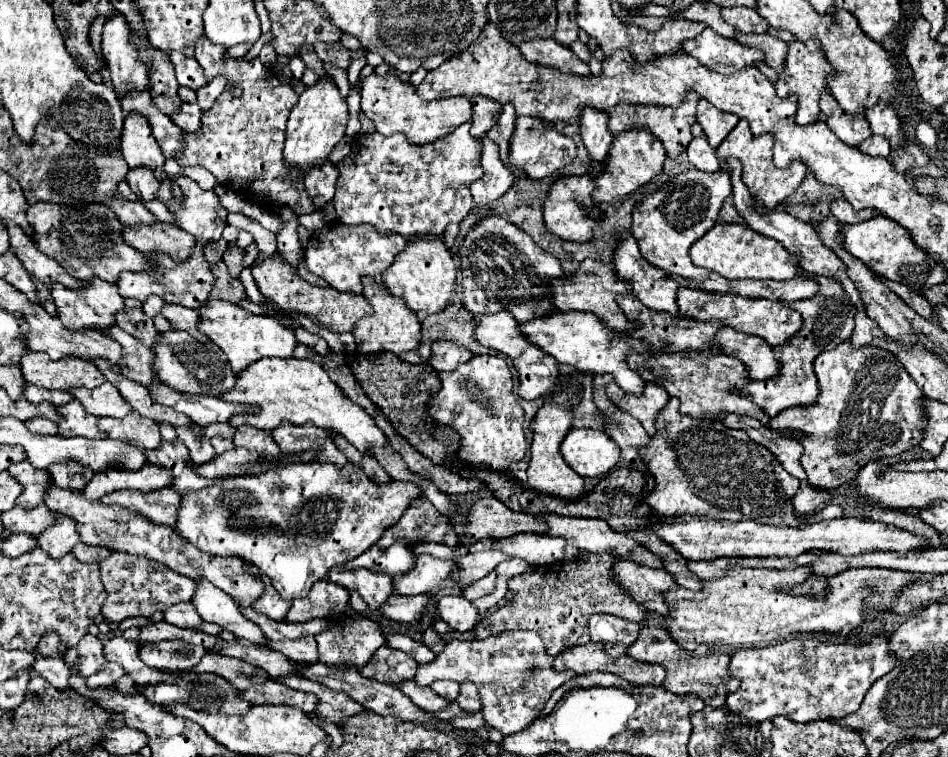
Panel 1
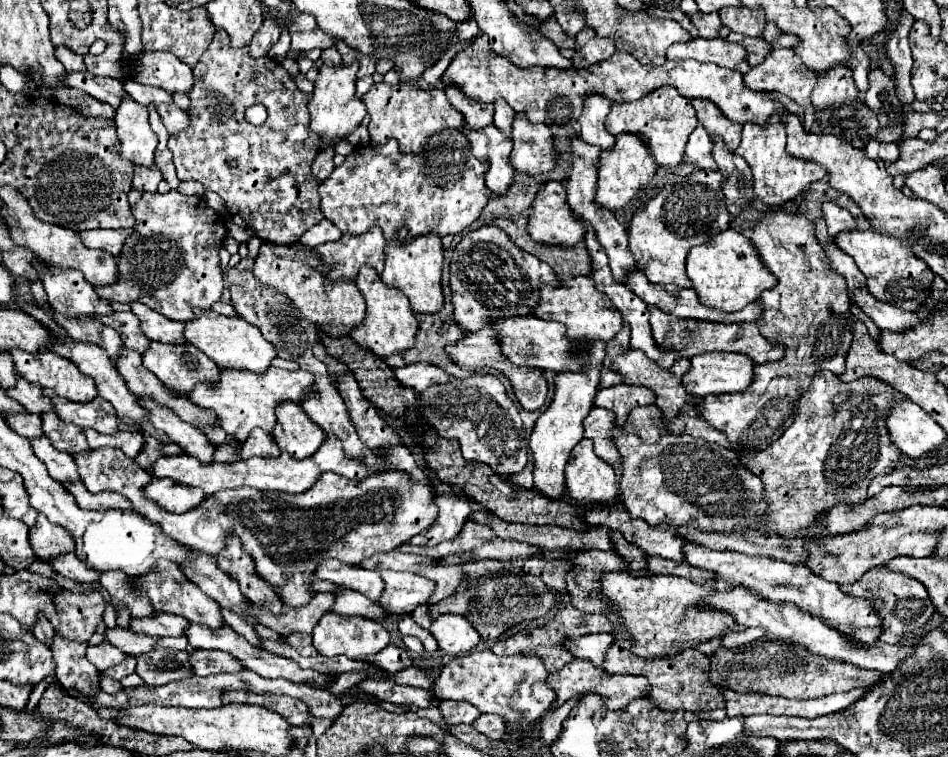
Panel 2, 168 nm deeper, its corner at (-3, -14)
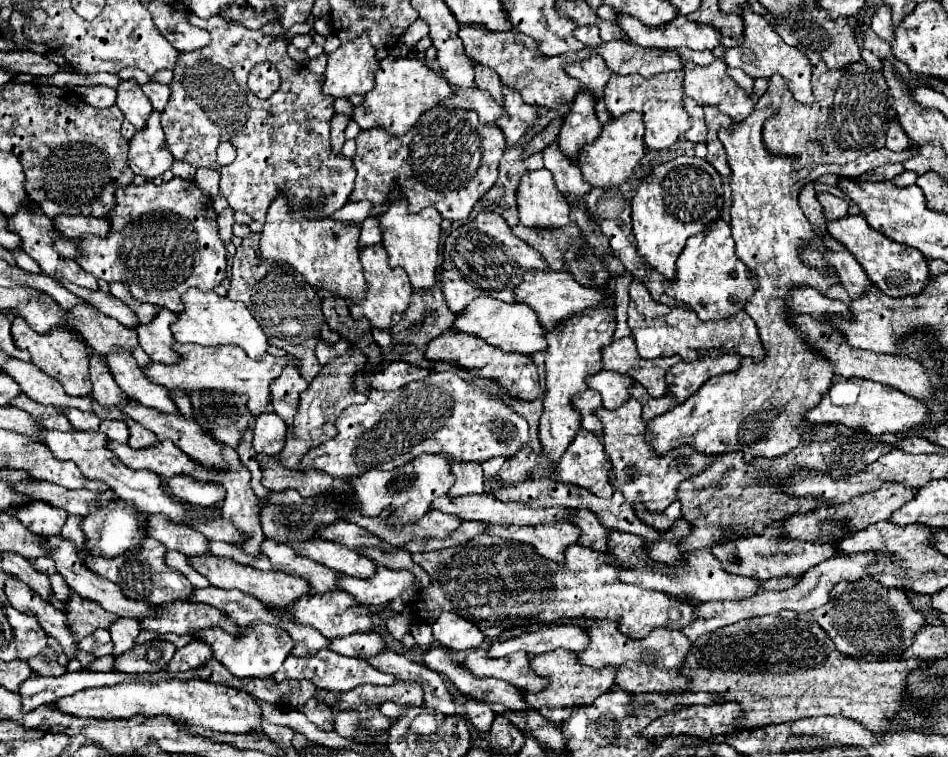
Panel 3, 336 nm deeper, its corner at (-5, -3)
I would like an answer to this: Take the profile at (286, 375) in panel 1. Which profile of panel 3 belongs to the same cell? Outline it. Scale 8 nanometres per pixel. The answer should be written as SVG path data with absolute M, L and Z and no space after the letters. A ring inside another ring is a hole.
M174 343L176 351L180 353L182 361L176 365L162 365L162 363L150 363L144 367L144 373L150 379L156 379L156 383L168 387L168 389L182 389L186 393L190 391L224 391L224 393L234 393L234 395L246 395L246 407L252 415L252 419L260 417L268 405L270 405L270 383L280 377L284 365L298 365L298 359L284 355L284 357L272 357L264 355L262 359L250 359L240 347L232 345L214 345L214 347L204 347L204 345L182 345Z

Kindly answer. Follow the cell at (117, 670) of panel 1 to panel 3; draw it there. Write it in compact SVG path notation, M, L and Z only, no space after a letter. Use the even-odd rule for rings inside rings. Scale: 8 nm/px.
M118 619L116 623L112 623L108 631L112 633L112 641L114 641L114 657L124 655L136 645L138 629L140 623L136 619Z

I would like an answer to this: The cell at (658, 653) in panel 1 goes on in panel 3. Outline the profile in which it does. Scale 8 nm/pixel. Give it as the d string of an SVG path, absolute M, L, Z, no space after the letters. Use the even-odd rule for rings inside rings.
M600 621L588 627L590 631L590 645L586 651L578 655L580 663L602 669L606 665L618 667L616 685L630 693L686 693L690 691L688 679L680 673L686 653L692 647L692 641L680 631L664 631L656 629L652 635L644 639L628 639L620 633L616 623Z

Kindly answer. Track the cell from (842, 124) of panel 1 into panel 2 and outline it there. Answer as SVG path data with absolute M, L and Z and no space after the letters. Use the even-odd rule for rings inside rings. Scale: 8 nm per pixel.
M834 66L822 78L818 78L810 100L816 110L832 110L834 106L842 106L848 102L856 102L858 88L854 86L854 78L846 66Z

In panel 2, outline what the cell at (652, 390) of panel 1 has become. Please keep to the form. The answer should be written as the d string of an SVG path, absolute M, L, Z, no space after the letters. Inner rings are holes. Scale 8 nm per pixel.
M616 384L610 388L600 388L594 406L602 406L614 412L616 426L624 426L628 412L636 406L648 406L654 404L654 392L644 386L628 386L628 384Z

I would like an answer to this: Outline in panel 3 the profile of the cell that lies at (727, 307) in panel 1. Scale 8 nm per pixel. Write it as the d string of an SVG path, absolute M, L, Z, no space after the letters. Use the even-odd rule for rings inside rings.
M634 279L630 285L630 307L628 307L628 327L636 341L638 353L644 359L670 357L678 353L684 361L694 361L712 353L740 353L742 357L764 359L764 347L756 329L756 323L748 317L746 311L738 311L726 319L702 321L698 315L686 307L666 307L652 301L648 289L640 279Z

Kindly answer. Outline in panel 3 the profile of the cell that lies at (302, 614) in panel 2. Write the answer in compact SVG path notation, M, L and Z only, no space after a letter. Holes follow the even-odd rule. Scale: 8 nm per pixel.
M212 557L212 559L190 559L192 567L204 575L212 585L220 587L220 589L238 589L246 595L252 595L256 599L260 599L264 605L270 607L286 607L286 605L294 605L298 599L302 599L304 595L312 595L312 585L306 579L294 577L294 575L284 575L282 571L258 571L254 567L248 565L240 565L228 557Z

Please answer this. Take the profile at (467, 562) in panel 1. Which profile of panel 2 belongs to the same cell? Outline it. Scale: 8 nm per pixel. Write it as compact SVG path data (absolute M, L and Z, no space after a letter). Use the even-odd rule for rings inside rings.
M436 566L436 568L426 568L420 572L424 578L430 578L432 582L436 582L436 590L434 594L430 596L428 604L436 604L440 600L444 600L446 596L450 596L458 584L460 584L460 578L458 578L458 566Z

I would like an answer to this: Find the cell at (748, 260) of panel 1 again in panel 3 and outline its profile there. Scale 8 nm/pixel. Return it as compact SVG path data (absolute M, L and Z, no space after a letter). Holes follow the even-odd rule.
M722 219L714 221L706 231L694 235L686 241L686 247L676 263L678 277L674 285L668 287L668 295L690 305L692 311L698 313L700 319L724 319L744 309L744 303L756 291L758 279L756 273L750 271L738 257L734 249L734 239L730 235L730 225Z

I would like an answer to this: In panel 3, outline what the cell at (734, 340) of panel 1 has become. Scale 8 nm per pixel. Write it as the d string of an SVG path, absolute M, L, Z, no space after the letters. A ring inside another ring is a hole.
M724 353L718 357L702 357L696 361L680 361L670 367L666 375L668 393L678 399L678 403L686 401L694 395L702 383L706 383L714 375L734 373L742 363L742 355Z

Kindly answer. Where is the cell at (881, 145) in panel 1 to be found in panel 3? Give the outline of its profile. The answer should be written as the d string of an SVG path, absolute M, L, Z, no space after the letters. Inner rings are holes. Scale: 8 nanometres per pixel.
M892 121L892 123L890 123L890 129L888 129L888 133L886 133L886 149L900 153L900 151L904 151L908 145L910 145L910 139L908 139L908 135L904 135L900 123L898 123L898 121Z

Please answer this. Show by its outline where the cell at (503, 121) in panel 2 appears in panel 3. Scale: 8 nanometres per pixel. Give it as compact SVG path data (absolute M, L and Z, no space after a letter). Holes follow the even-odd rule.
M476 65L476 85L478 85L478 89L488 91L494 97L496 103L502 103L504 105L502 83L500 83L500 77L492 69L486 69L486 67Z

